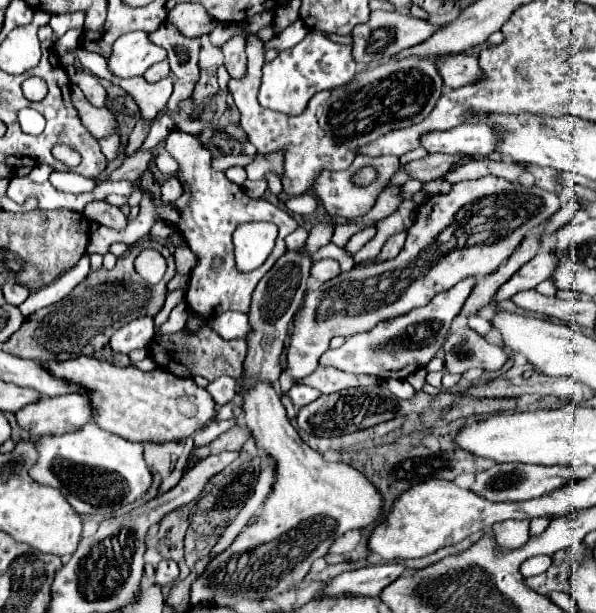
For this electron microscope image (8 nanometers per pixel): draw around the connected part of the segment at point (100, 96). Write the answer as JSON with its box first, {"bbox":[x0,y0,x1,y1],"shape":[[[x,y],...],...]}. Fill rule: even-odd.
{"bbox":[68,71,106,107],"shape":[[[78,71],[74,75],[68,75],[68,83],[72,87],[80,87],[84,97],[94,105],[94,107],[102,107],[104,101],[106,101],[106,89],[100,85],[98,77],[90,75],[90,73],[84,73],[84,71]]]}

